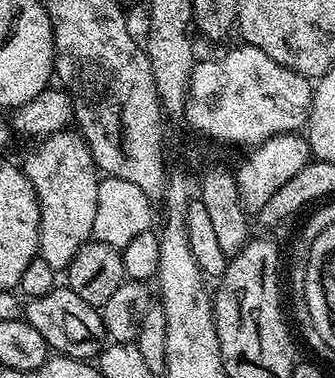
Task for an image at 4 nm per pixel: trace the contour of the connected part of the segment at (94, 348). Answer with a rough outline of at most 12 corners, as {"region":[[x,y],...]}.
{"region":[[66,286],[31,297],[22,316],[61,356],[106,347],[101,309]]}

